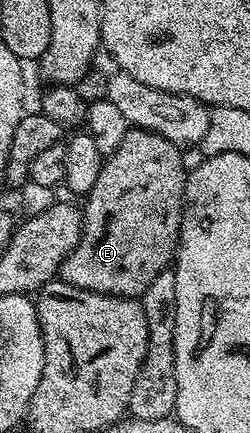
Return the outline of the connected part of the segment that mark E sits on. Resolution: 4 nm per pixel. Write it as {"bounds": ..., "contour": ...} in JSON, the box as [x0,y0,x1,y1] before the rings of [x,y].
{"bounds":[59,127,187,299],"contour":[[[132,127],[127,129],[119,147],[115,149],[113,154],[105,157],[105,162],[99,171],[99,179],[96,181],[95,187],[91,187],[91,191],[84,198],[81,238],[74,250],[63,259],[59,270],[60,280],[87,291],[109,293],[113,297],[139,299],[145,294],[147,287],[151,287],[151,283],[155,280],[155,275],[159,275],[163,270],[170,268],[174,264],[177,247],[181,239],[181,218],[185,208],[185,182],[187,180],[187,164],[185,165],[184,159],[181,158],[181,153],[183,153],[182,146],[171,143],[171,139],[163,139],[163,135],[155,135],[146,129],[135,129]]]}

